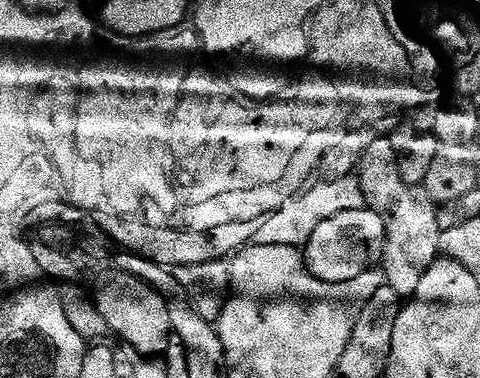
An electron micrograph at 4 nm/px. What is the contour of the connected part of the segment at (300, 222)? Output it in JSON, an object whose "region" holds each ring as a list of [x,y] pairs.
{"region":[[[355,174],[328,177],[320,182],[324,183],[313,182],[307,189],[301,190],[299,195],[287,199],[272,214],[265,215],[260,220],[254,242],[258,245],[286,245],[290,249],[300,249],[308,244],[310,237],[314,237],[314,229],[318,229],[322,221],[330,221],[330,217],[343,211],[365,209],[362,185]]]}

